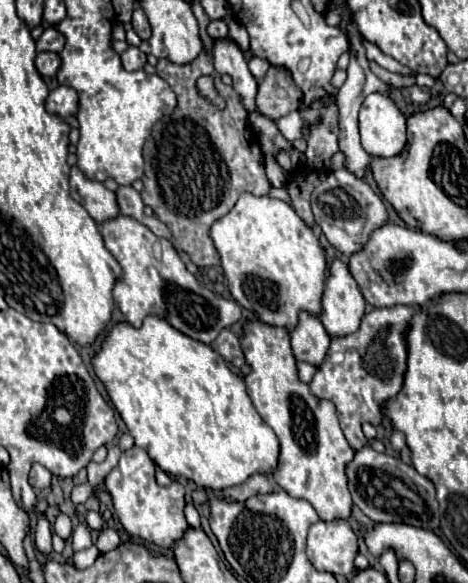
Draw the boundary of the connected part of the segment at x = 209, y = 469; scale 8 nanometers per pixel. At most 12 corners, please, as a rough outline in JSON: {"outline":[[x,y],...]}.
{"outline":[[117,323],[97,377],[171,477],[273,477],[279,439],[217,351]]}

